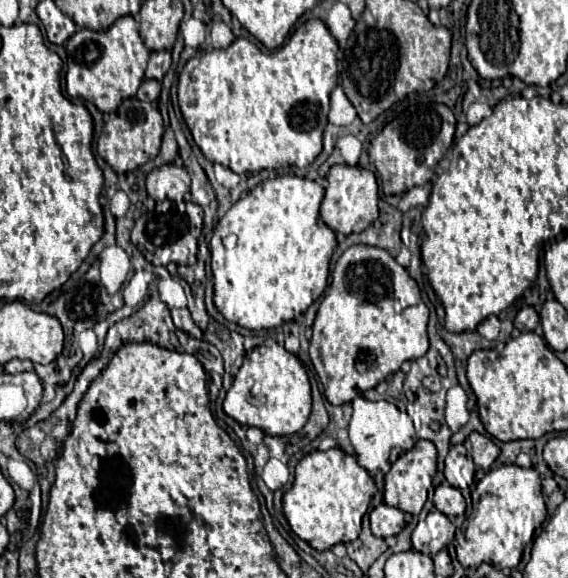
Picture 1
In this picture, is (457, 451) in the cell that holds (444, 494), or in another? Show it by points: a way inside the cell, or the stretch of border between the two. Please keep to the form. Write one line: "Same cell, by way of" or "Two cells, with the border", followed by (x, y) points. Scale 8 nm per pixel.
Two cells, with the border (445, 480), (447, 480), (453, 487), (456, 487), (459, 491), (461, 491), (462, 495), (464, 496), (464, 499), (466, 501), (466, 511), (464, 515)

